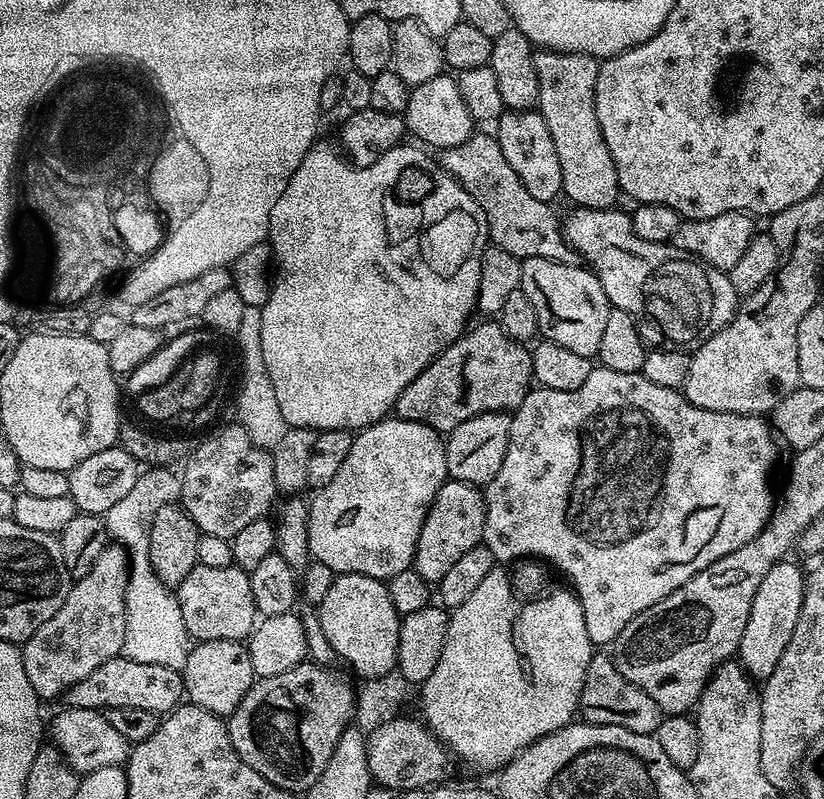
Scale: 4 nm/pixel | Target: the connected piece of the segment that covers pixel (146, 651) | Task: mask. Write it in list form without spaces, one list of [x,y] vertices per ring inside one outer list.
[[[130,496],[121,498],[103,515],[108,535],[117,545],[127,549],[131,560],[126,588],[126,636],[123,655],[134,662],[154,662],[154,666],[183,669],[190,651],[190,637],[186,622],[182,622],[180,599],[169,585],[163,584],[150,566],[150,526],[154,514],[162,506],[130,506]]]

